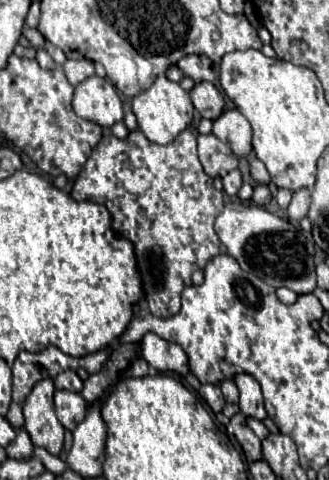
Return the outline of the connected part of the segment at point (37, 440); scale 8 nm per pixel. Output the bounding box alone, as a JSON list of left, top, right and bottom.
[23,380,65,456]

